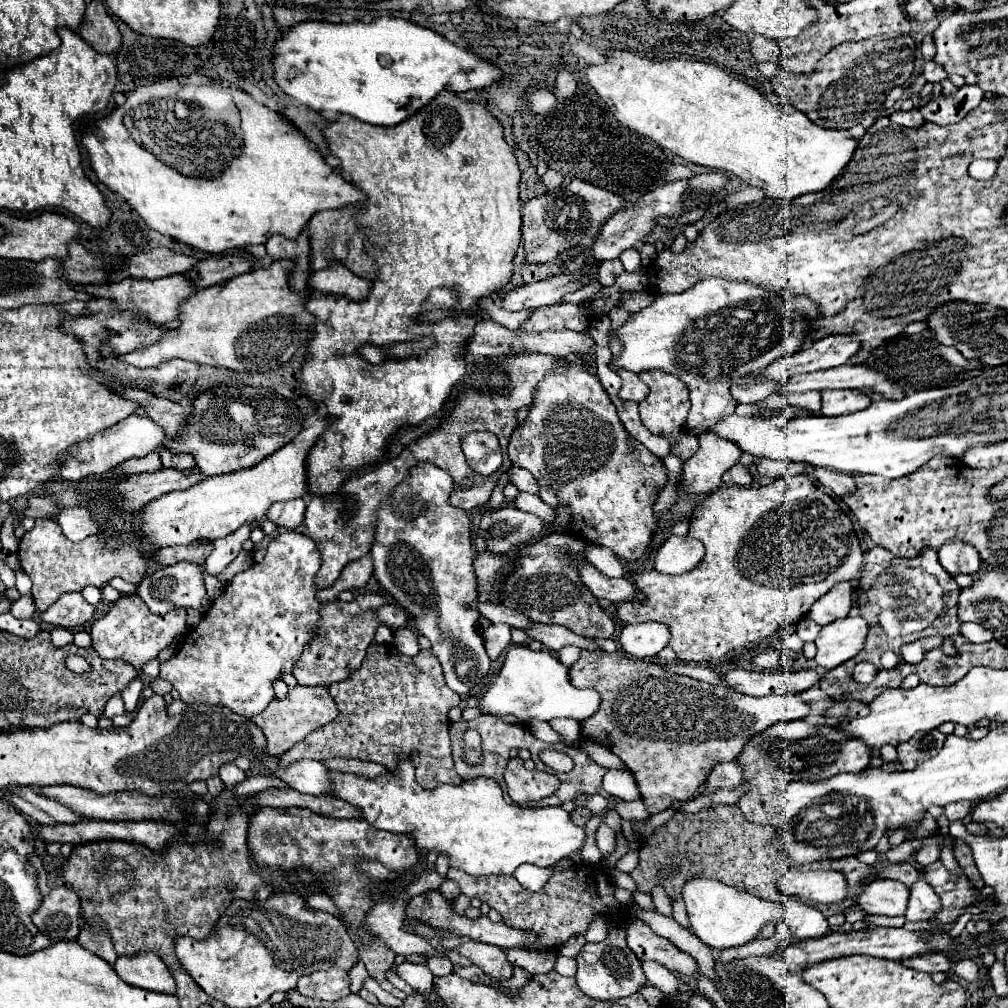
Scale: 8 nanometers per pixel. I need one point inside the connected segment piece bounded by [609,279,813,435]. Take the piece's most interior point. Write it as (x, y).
(736, 328)

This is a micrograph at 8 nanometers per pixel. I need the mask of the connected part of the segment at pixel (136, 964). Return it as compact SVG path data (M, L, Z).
M137 953L133 957L119 955L113 967L129 985L157 993L175 993L175 981L167 965L155 953Z

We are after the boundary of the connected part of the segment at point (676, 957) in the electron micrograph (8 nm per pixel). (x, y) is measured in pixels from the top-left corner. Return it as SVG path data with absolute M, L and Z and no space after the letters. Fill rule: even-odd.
M631 921L627 925L627 945L641 961L657 961L673 973L685 977L697 977L697 961L685 951L677 949L671 941L655 935L643 921Z

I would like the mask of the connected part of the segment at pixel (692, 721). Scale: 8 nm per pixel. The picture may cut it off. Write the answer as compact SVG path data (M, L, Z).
M583 651L579 661L569 669L569 679L575 687L593 687L601 691L601 707L589 719L581 723L581 735L611 747L615 755L631 769L641 791L641 799L651 815L665 811L673 801L689 801L695 791L707 781L717 763L733 761L745 743L763 729L779 721L805 719L809 715L809 703L797 695L767 695L749 697L727 687L715 687L697 679L675 675L665 671L657 663L643 663L625 657L625 653L607 651Z

